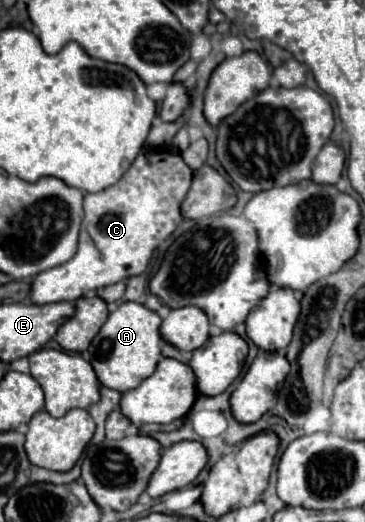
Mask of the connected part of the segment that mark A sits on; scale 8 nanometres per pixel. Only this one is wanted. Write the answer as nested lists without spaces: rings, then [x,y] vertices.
[[[124,302],[120,304],[104,322],[100,332],[96,334],[94,342],[88,348],[90,364],[98,376],[98,382],[106,388],[128,392],[136,388],[142,380],[146,380],[158,366],[162,352],[160,352],[160,328],[162,318],[148,310],[144,304],[138,302]]]

